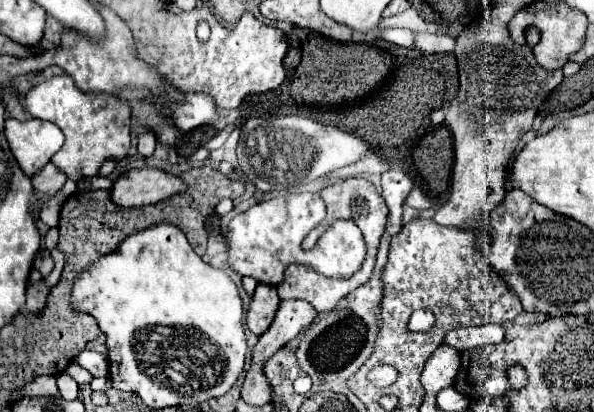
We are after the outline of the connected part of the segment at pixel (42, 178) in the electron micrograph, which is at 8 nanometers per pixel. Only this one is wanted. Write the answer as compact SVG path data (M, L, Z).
M47 163L41 171L37 171L37 173L31 177L31 181L33 181L35 191L47 193L47 195L55 195L55 193L63 187L63 183L67 181L67 177L65 177L63 171L59 171L53 163Z

